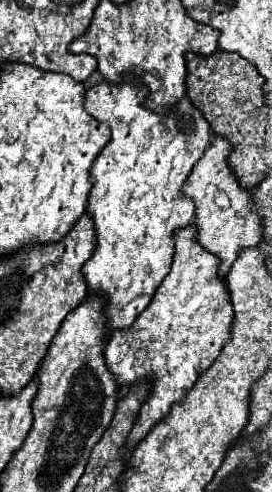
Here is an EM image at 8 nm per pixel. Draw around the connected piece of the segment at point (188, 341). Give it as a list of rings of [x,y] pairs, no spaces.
[[[187,226],[175,232],[175,256],[173,256],[171,272],[155,290],[151,304],[135,318],[133,328],[129,328],[127,332],[115,332],[115,336],[111,336],[111,340],[105,344],[103,356],[109,372],[117,376],[117,386],[121,396],[139,380],[151,382],[151,390],[137,412],[131,434],[127,436],[127,444],[125,444],[127,450],[133,450],[135,444],[139,444],[139,440],[143,440],[143,436],[147,436],[147,432],[151,432],[151,428],[159,424],[159,420],[163,420],[167,412],[171,412],[171,404],[183,400],[185,388],[189,390],[195,384],[201,370],[207,372],[207,368],[213,364],[213,360],[219,356],[221,348],[229,340],[233,308],[229,302],[229,292],[225,282],[217,278],[217,266],[219,266],[219,258],[195,242],[195,226]]]

